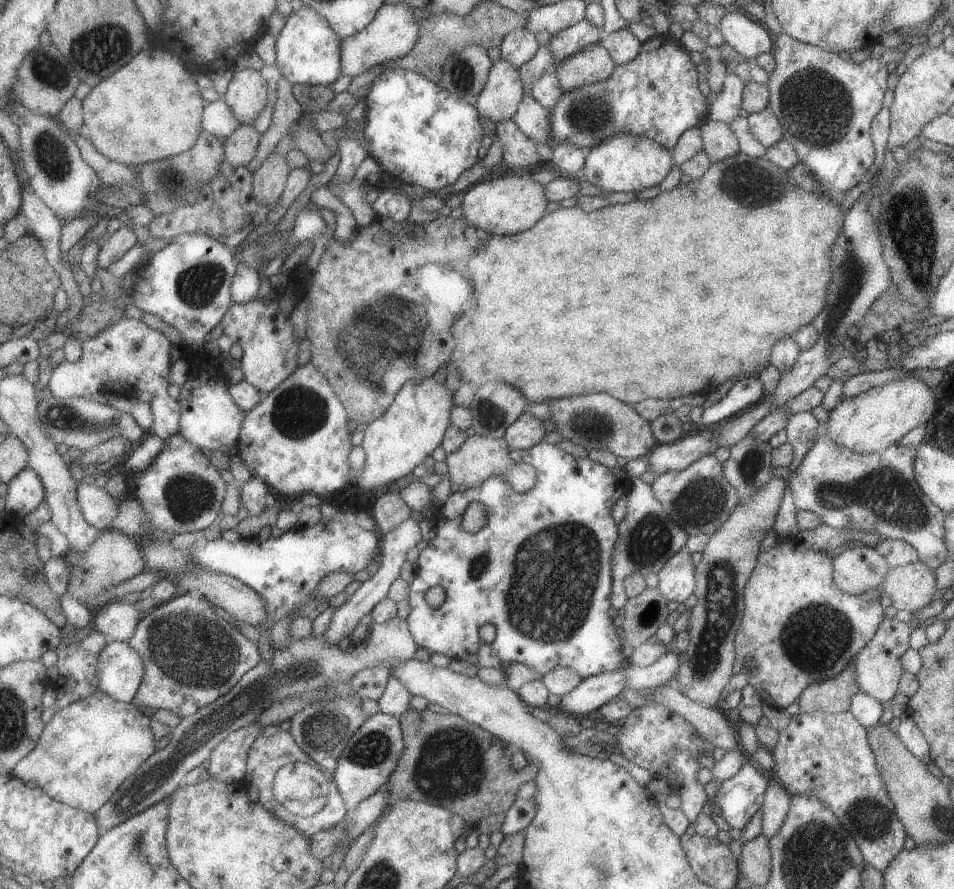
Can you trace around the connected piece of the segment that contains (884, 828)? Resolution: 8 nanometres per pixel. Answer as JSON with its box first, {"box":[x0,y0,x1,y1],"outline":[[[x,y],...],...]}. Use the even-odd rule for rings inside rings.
{"box":[772,712,906,872],"outline":[[[849,712],[801,713],[793,715],[787,726],[778,732],[777,744],[772,748],[775,776],[781,786],[792,795],[812,795],[822,802],[837,818],[840,825],[853,837],[863,860],[879,872],[903,848],[906,832],[895,814],[883,781],[877,772],[874,754],[870,749],[866,728]]]}

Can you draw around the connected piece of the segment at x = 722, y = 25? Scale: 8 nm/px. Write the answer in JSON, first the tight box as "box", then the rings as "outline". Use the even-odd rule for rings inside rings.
{"box":[718,8,773,62],"outline":[[[737,8],[730,9],[718,25],[723,41],[750,62],[761,53],[769,53],[773,49],[773,35],[762,22],[748,16]]]}

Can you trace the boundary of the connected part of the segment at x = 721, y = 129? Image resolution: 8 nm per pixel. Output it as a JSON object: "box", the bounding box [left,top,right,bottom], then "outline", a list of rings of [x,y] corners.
{"box":[700,119,739,162],"outline":[[[708,119],[700,126],[702,136],[702,151],[710,162],[729,158],[739,152],[737,139],[728,125]]]}

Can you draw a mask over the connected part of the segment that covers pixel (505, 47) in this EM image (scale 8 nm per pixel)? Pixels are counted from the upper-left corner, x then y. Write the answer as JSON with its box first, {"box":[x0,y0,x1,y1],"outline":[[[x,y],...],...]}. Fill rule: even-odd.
{"box":[497,28,540,69],"outline":[[[515,28],[509,30],[497,47],[501,60],[518,69],[539,50],[540,46],[535,40],[535,34],[523,28]]]}

